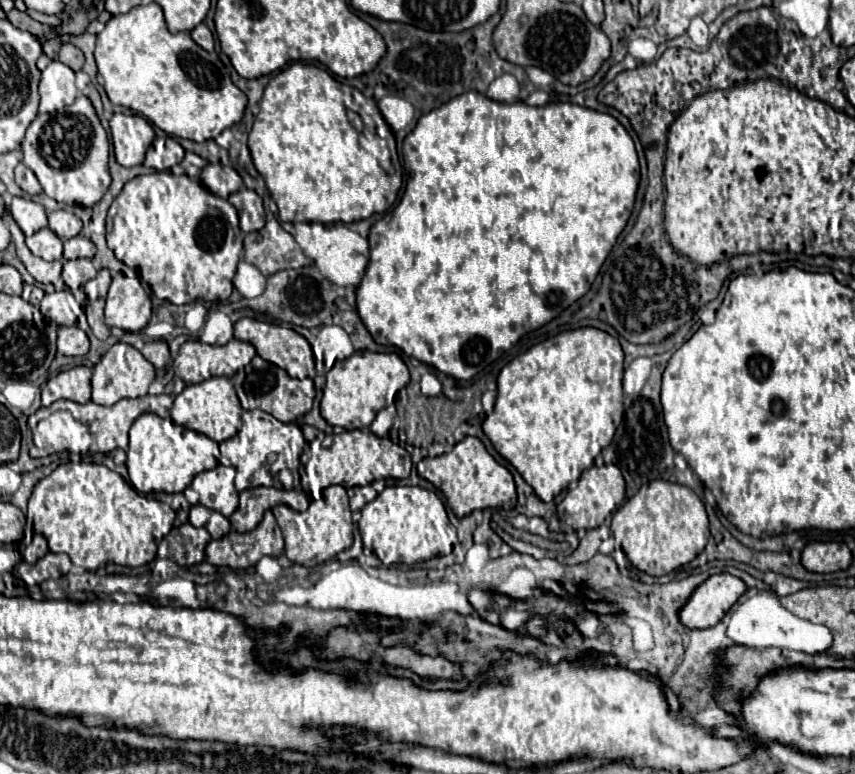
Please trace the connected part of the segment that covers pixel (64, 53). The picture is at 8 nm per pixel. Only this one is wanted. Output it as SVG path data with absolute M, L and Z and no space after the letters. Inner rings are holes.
M70 42L62 44L58 58L60 58L62 64L66 64L68 68L72 68L74 72L82 70L82 66L84 66L84 54L74 44L70 44Z

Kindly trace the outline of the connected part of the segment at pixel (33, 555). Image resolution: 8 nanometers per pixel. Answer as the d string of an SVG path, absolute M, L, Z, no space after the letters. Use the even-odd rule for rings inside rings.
M35 533L32 542L26 546L22 557L24 561L34 564L38 558L42 558L48 552L47 540L38 533Z

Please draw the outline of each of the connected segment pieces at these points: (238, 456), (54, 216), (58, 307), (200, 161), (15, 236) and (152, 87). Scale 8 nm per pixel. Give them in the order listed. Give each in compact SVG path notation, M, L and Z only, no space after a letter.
M248 410L242 414L240 432L219 444L221 454L219 463L236 468L234 484L238 492L256 486L282 488L278 474L284 468L288 468L294 474L294 484L298 488L298 466L300 466L300 454L304 444L306 440L302 436L302 430L296 424L284 424L262 410Z
M54 210L48 214L48 228L52 232L56 232L56 236L60 240L68 240L68 238L74 238L82 232L82 220L68 212L68 210Z
M66 292L46 294L42 298L42 302L40 302L40 312L46 318L54 320L56 324L60 324L60 326L74 326L76 324L76 316L74 316L74 312L68 306Z
M186 152L186 156L184 156L184 160L180 162L180 166L184 168L184 172L186 172L192 180L196 180L196 178L198 178L198 174L202 172L202 168L206 166L206 160L204 160L204 158L200 158L198 154Z
M7 211L4 216L10 224L10 232L12 232L12 240L16 244L16 252L18 252L18 258L22 260L22 264L26 266L26 270L30 272L30 276L36 280L36 282L42 282L42 284L54 284L60 280L60 270L62 270L62 264L60 262L46 262L38 256L34 256L26 242L24 242L24 234L22 230L16 226L16 222L12 220L10 212Z
M154 2L132 8L126 14L112 16L96 38L94 56L96 56L98 74L104 80L102 86L110 102L130 108L136 114L148 118L154 126L164 130L168 136L186 138L192 142L206 142L216 138L222 130L230 128L244 116L244 108L246 108L244 92L232 84L230 76L220 66L212 64L210 54L204 48L200 48L190 38L188 32L170 34L164 24L162 8Z

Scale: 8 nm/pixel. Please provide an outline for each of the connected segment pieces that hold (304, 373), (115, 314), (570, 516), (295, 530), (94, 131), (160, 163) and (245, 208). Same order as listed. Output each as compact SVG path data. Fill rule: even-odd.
M240 318L234 324L234 338L242 340L242 342L250 342L256 348L258 356L262 356L264 360L286 370L292 378L302 380L302 378L314 378L316 376L312 348L306 342L306 338L296 334L292 328L284 328L278 324L268 324L268 322L260 322L260 320L252 320L252 318Z
M116 274L106 298L106 324L126 332L140 332L150 322L152 302L138 278Z
M592 466L590 470L582 472L580 482L574 490L566 494L562 504L558 506L558 518L562 524L578 530L578 528L598 528L604 518L624 500L624 478L616 466Z
M342 486L326 488L322 492L322 498L314 500L306 512L296 512L284 504L274 506L272 512L284 536L284 552L294 564L314 568L352 546L352 518L346 488Z
M78 96L70 108L64 108L54 116L36 116L22 142L22 162L36 174L44 194L50 198L72 206L92 206L104 196L110 184L108 150L108 136L94 112L92 102L86 96Z
M150 146L144 164L154 170L166 170L166 164L172 164L172 148L168 152L166 150L162 152L162 150L156 150L156 146Z
M242 188L229 196L228 201L238 210L239 225L244 232L255 232L264 226L262 198L254 190Z

